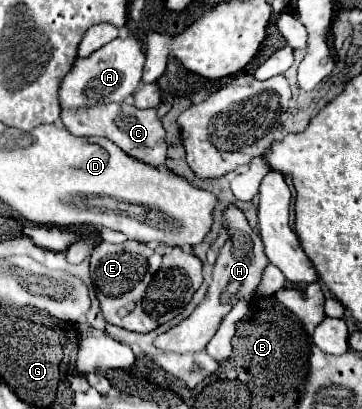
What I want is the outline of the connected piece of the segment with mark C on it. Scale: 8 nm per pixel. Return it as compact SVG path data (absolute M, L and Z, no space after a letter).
M104 103L94 105L86 109L66 109L60 115L66 129L70 129L74 135L88 137L88 135L100 135L116 143L122 151L126 151L130 157L144 161L152 167L162 167L166 161L166 141L164 141L164 127L160 119L156 117L156 109L136 109L126 103Z

